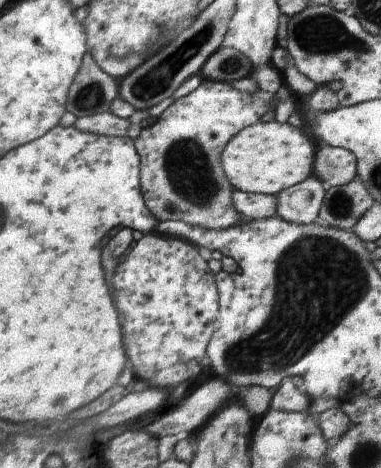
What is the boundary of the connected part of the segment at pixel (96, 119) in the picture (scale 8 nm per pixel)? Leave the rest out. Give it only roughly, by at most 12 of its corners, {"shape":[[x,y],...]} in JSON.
{"shape":[[112,112],[77,118],[73,127],[93,135],[127,136],[129,121]]}

